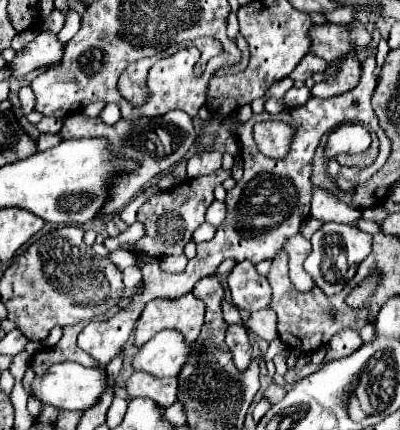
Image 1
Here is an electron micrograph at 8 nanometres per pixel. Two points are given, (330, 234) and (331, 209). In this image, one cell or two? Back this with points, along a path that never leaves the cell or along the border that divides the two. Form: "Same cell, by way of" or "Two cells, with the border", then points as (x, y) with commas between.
Two cells, with the border (325, 223), (331, 221), (339, 222), (342, 224), (348, 223), (349, 225), (356, 227)

